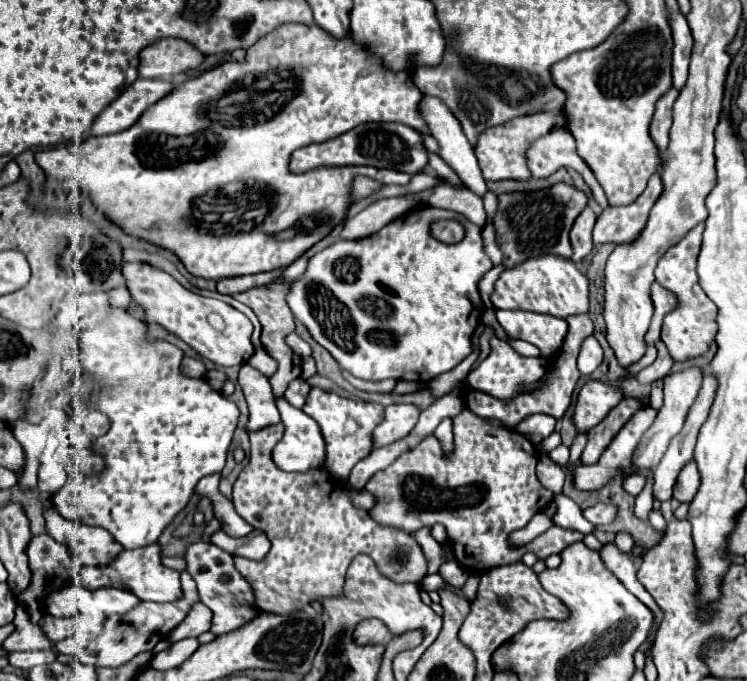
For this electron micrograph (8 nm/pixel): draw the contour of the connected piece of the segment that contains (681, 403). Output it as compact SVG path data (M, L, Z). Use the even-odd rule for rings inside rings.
M687 367L687 369L681 369L681 371L675 371L671 375L667 375L663 379L663 391L665 391L665 399L663 399L663 405L657 413L657 419L655 423L651 425L651 429L647 429L647 433L643 435L635 455L633 455L633 461L637 467L647 467L647 469L653 469L663 453L667 451L667 445L669 445L669 439L679 433L679 429L683 427L683 421L685 421L685 415L687 415L687 409L693 405L693 401L697 399L699 395L699 389L701 389L701 383L703 383L703 371L699 367Z

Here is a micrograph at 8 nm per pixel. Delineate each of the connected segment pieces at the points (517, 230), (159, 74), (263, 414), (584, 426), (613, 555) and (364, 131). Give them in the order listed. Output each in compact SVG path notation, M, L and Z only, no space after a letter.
M555 183L549 189L531 191L531 193L501 193L497 213L493 217L493 227L497 235L497 245L503 253L503 265L513 269L515 265L539 257L539 255L557 255L571 259L569 231L587 207L587 195L573 185Z
M159 39L141 53L139 77L143 79L171 79L177 73L199 67L203 53L183 39Z
M243 363L239 371L239 385L249 405L247 431L279 423L279 411L274 405L274 395L267 377Z
M591 379L579 391L575 411L573 411L573 425L577 431L589 431L599 425L605 415L623 399L623 389L619 385L607 385L597 379Z
M605 543L605 545L599 549L599 555L601 555L603 565L625 585L625 589L627 589L629 593L633 593L641 603L645 603L645 605L653 611L655 621L657 621L657 627L659 627L661 621L663 621L663 611L661 611L661 607L655 603L655 599L651 597L651 593L647 593L647 589L639 583L635 561L631 561L631 557L629 557L627 553L619 551L615 543Z
M361 123L355 129L337 135L323 143L313 143L301 147L293 153L289 171L305 173L315 167L341 167L341 165L371 165L399 169L405 173L417 173L427 165L427 151L423 147L421 135L403 123Z

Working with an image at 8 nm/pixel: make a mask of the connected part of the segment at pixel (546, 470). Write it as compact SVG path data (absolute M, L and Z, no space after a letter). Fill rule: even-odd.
M541 457L537 465L537 477L553 493L561 493L563 483L565 483L565 469L557 463L553 463L549 457Z

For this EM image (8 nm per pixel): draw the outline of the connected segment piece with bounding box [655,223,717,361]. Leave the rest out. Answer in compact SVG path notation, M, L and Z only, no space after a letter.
M699 223L697 227L693 227L677 245L673 245L659 259L659 265L655 269L655 281L677 297L677 307L665 315L663 329L661 329L661 341L667 345L675 361L685 361L705 353L709 343L715 339L715 315L717 315L715 305L701 289L699 277L697 277L697 257L701 251L703 231L705 231L705 223Z

